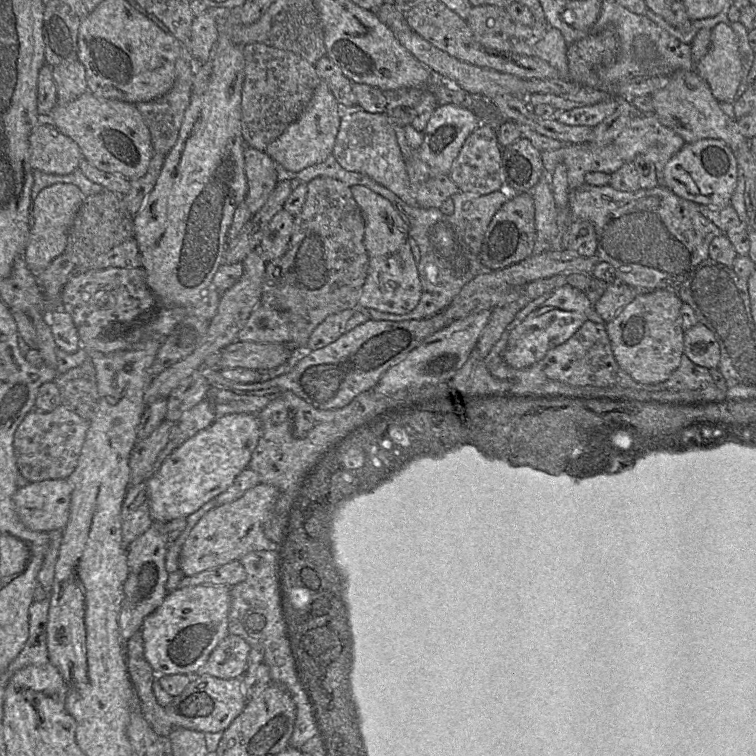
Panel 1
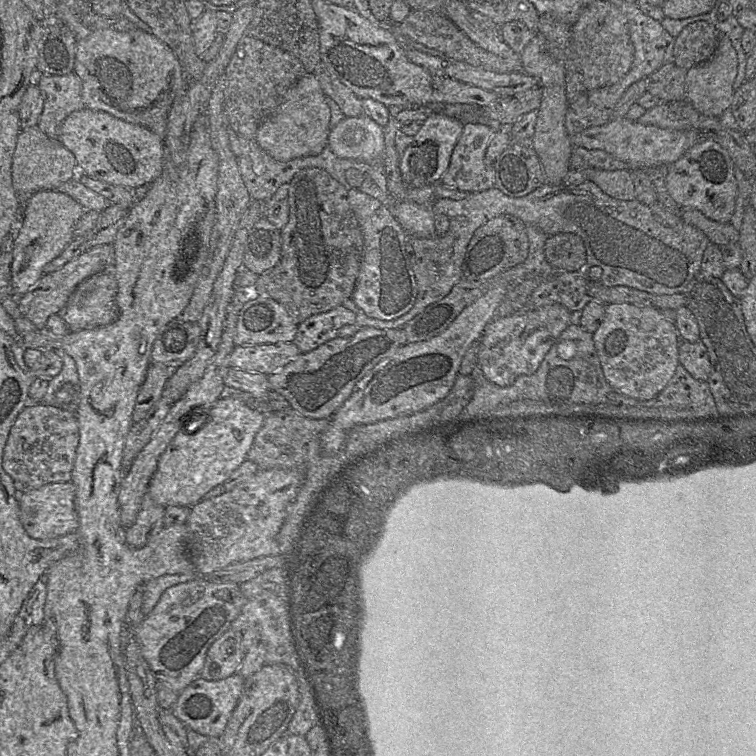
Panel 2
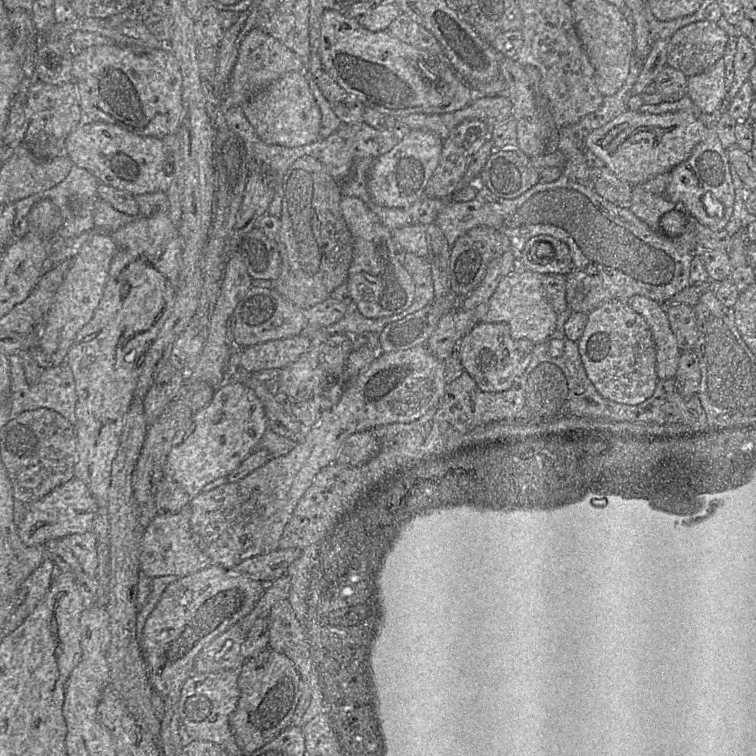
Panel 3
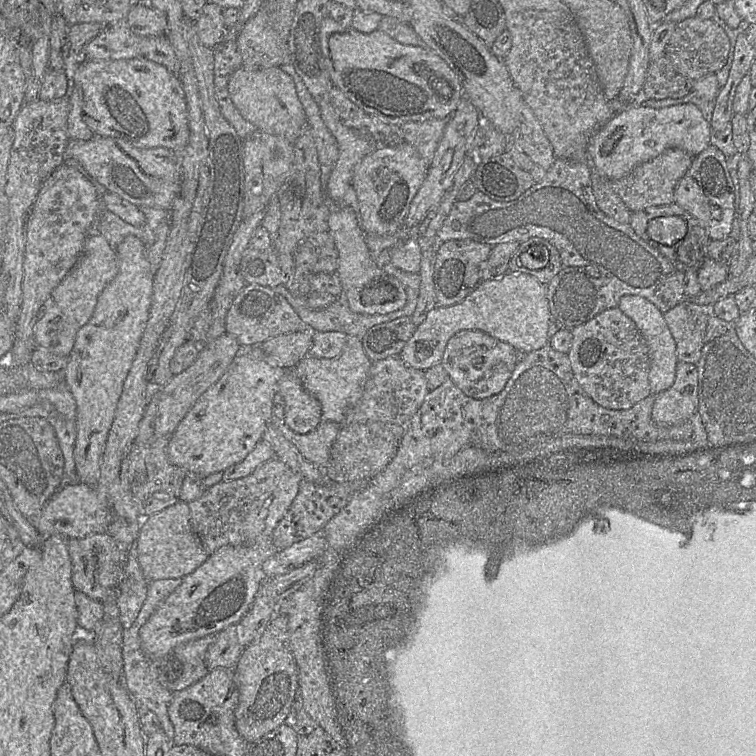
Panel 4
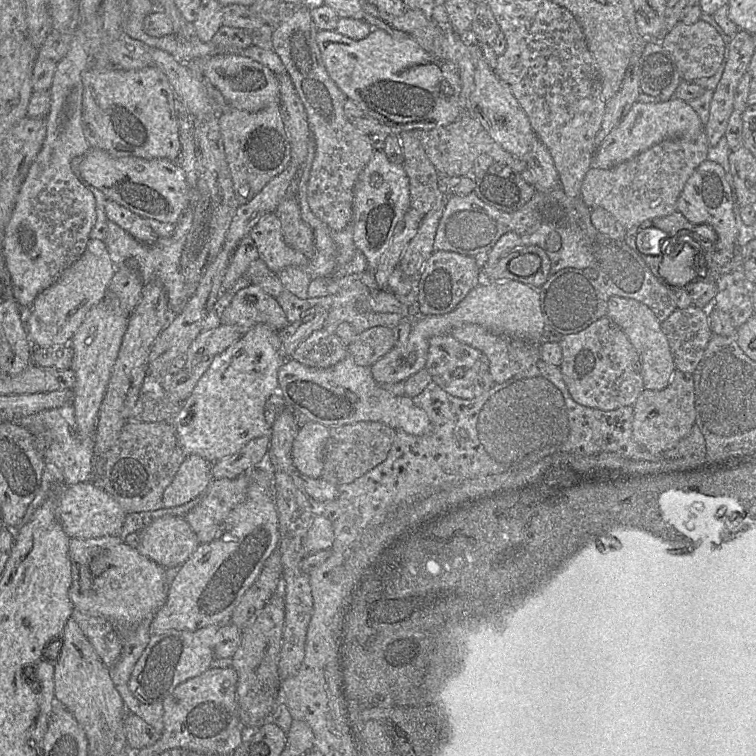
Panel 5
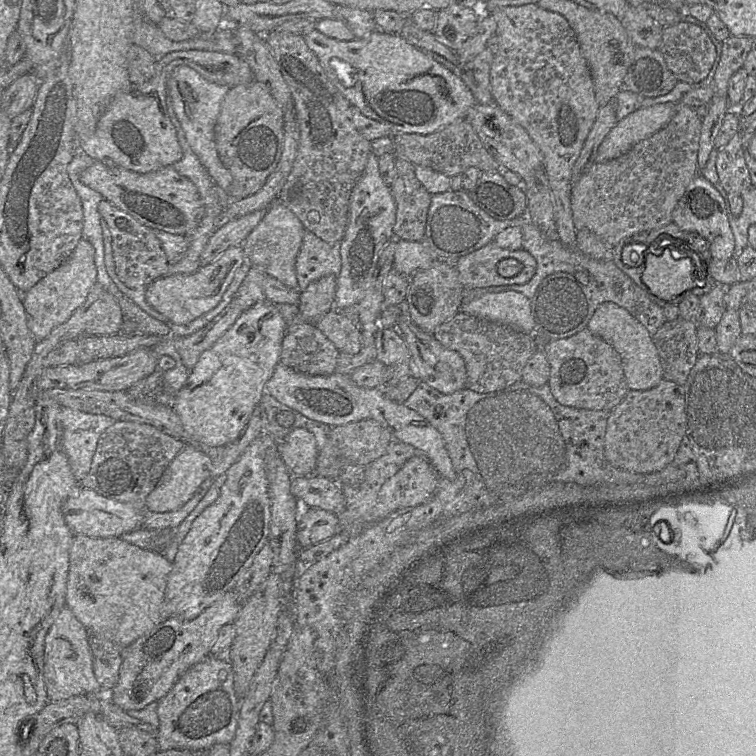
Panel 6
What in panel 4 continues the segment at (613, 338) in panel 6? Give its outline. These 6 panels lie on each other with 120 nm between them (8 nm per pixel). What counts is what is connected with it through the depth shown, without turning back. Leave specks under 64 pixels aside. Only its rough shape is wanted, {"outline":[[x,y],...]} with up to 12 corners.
{"outline":[[638,295],[617,307],[647,345],[651,393],[675,381],[676,343],[664,314]]}

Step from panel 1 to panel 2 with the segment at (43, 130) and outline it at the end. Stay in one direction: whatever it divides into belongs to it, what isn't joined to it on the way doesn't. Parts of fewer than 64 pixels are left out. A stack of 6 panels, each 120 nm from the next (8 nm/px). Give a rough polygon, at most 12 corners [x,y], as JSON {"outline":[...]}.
{"outline":[[37,125],[12,158],[18,195],[55,190],[80,173],[75,156]]}

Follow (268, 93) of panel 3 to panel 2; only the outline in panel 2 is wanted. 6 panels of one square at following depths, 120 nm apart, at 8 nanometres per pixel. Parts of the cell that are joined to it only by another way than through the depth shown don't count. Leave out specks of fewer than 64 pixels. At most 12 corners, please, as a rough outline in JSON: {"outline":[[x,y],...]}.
{"outline":[[305,73],[259,125],[273,159],[314,156],[328,144],[330,108]]}

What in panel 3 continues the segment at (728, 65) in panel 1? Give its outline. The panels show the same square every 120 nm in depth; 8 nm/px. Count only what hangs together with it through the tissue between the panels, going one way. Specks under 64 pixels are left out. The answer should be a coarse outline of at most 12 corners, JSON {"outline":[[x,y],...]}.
{"outline":[[723,57],[688,77],[687,94],[704,113],[726,96]]}

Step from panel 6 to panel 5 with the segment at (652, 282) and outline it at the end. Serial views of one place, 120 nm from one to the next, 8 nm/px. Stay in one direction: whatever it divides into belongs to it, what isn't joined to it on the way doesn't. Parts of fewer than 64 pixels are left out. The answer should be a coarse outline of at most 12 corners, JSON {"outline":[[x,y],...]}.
{"outline":[[665,248],[658,276],[672,288],[696,280],[694,254]]}

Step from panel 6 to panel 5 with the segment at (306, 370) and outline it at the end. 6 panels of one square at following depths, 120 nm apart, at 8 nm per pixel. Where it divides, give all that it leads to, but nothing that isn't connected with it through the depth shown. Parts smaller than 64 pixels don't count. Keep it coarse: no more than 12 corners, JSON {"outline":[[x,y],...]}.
{"outline":[[322,328],[303,341],[291,359],[326,369],[343,360],[347,349]]}

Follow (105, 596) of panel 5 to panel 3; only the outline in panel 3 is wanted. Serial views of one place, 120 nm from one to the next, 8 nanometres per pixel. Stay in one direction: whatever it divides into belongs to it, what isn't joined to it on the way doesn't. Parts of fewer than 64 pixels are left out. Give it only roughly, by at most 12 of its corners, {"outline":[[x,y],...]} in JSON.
{"outline":[[93,531],[58,541],[73,553],[88,576],[96,578],[97,538]]}

